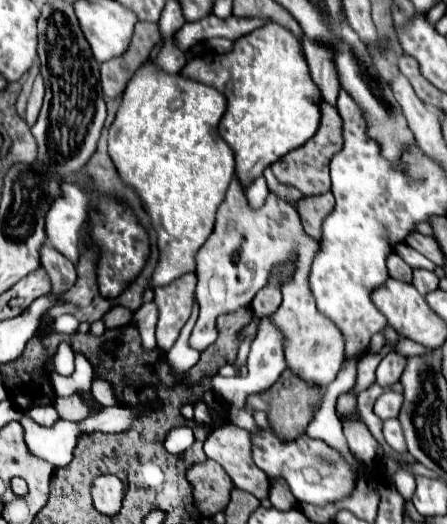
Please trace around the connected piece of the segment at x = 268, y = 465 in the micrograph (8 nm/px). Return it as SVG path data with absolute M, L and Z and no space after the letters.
M242 409L238 411L240 415L232 413L230 421L236 427L242 427L250 433L252 437L252 459L254 463L270 477L270 479L284 479L290 493L300 501L300 503L312 503L312 505L326 505L340 501L354 491L354 475L342 455L328 447L324 441L308 439L308 435L300 435L294 441L282 441L276 435L268 431L258 431L252 415L242 415Z

